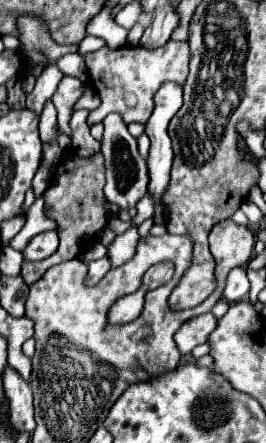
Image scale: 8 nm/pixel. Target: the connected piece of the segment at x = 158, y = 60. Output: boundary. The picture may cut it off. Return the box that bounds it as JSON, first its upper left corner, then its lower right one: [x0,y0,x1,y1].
[85,41,189,125]

